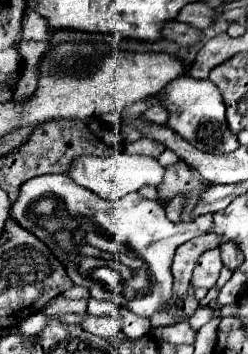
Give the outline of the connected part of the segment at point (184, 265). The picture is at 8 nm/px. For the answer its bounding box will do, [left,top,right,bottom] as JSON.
[172,232,222,300]

